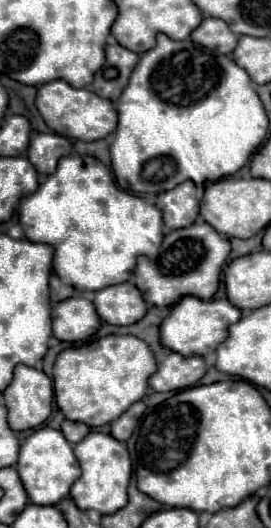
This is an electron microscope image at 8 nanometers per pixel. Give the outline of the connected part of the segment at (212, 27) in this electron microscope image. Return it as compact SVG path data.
M204 18L204 22L192 32L192 40L222 54L232 54L238 44L238 36L234 36L228 24L224 20L214 18Z

